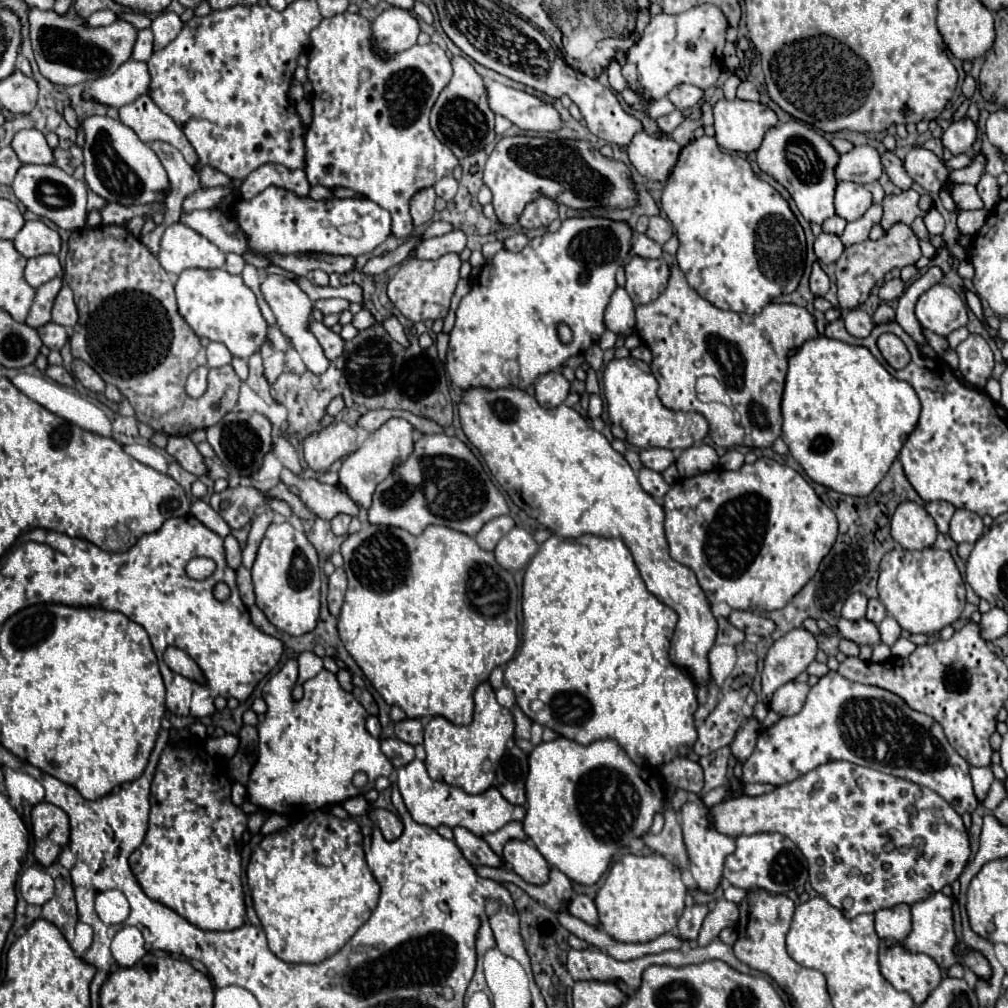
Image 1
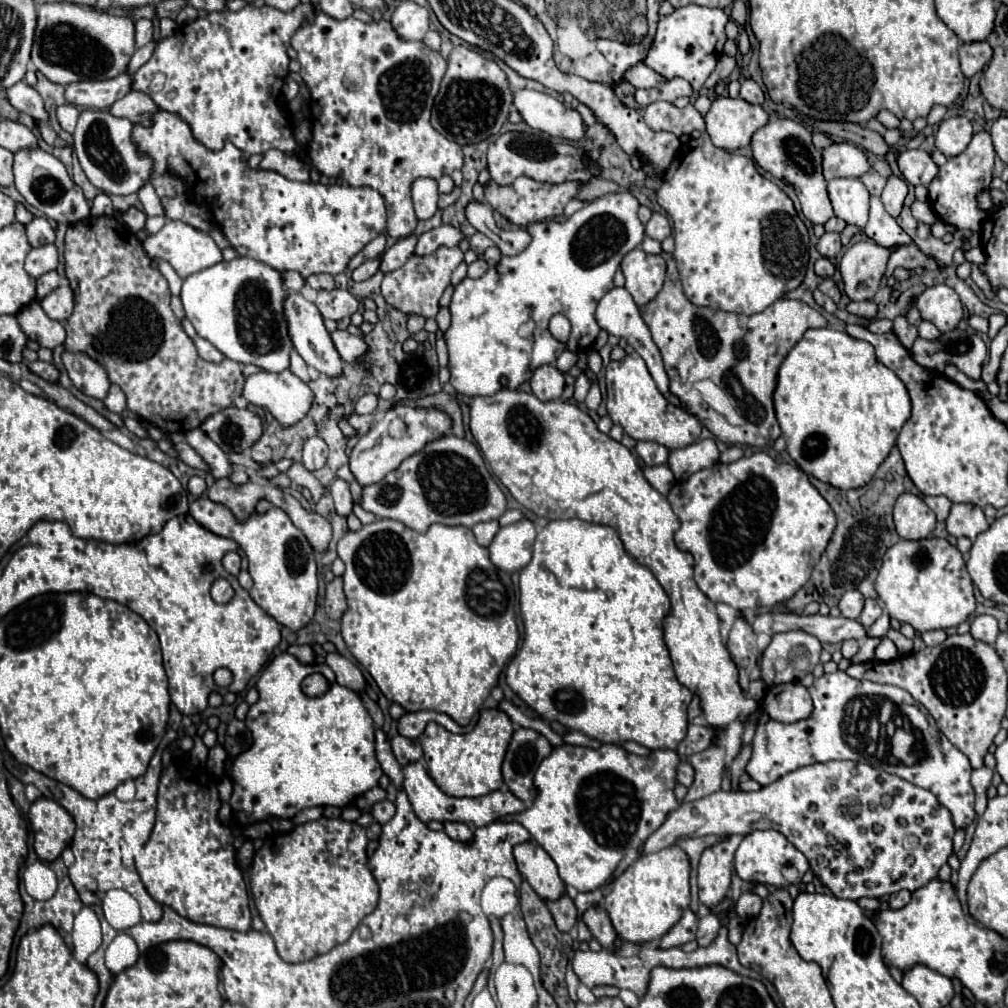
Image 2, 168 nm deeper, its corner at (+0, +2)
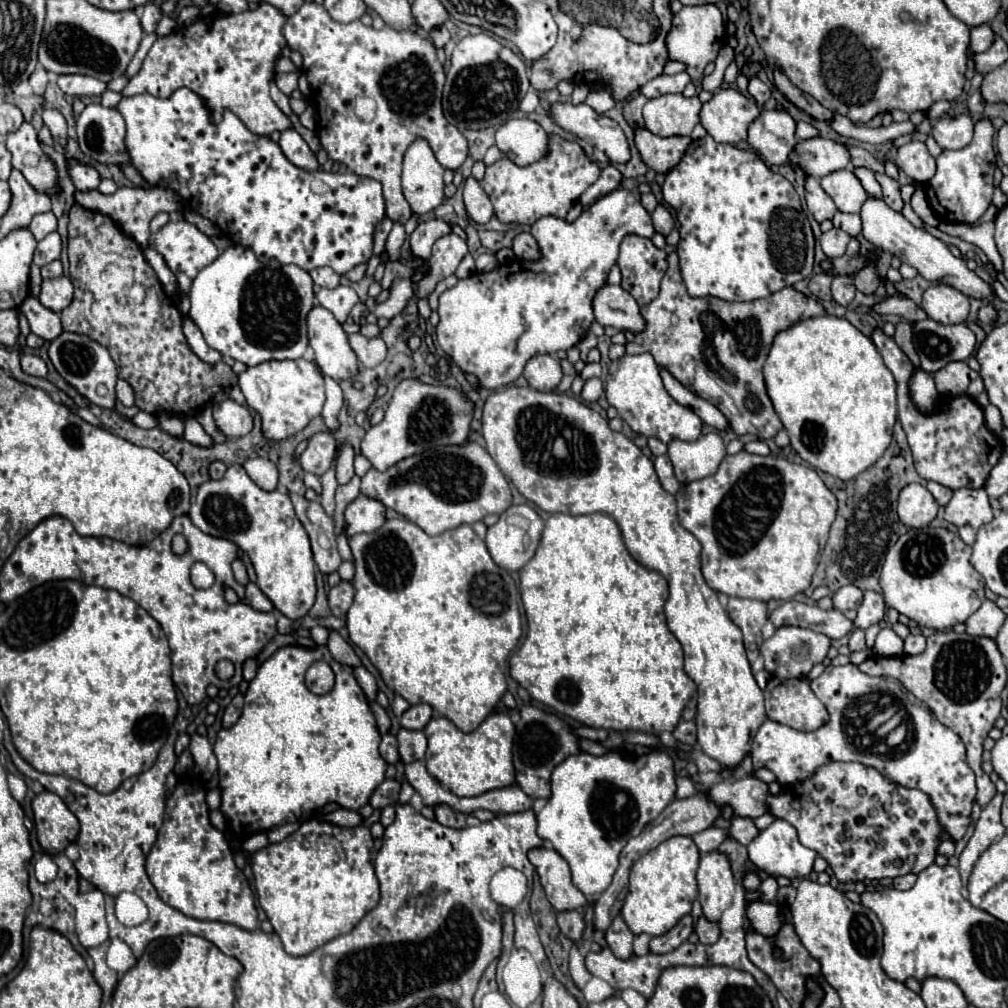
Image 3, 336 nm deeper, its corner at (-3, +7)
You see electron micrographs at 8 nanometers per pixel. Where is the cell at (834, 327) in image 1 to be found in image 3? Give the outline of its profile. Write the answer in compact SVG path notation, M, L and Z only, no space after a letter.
M874 328L872 342L878 348L880 356L884 358L884 364L890 368L890 372L896 378L898 384L898 420L906 432L916 472L924 480L934 480L950 490L958 488L984 488L990 470L998 464L1004 444L1000 438L986 428L984 412L980 404L970 398L968 394L958 394L952 398L940 398L940 406L934 412L922 412L910 398L910 378L914 374L914 366L910 358L900 350L900 346L894 342L894 338L886 336L882 328Z

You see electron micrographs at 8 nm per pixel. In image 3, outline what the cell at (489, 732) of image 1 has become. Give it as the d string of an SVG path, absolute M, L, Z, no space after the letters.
M490 714L476 730L464 734L448 718L434 716L424 734L428 738L426 770L452 794L478 796L494 788L504 788L514 782L512 747L515 726L508 714Z

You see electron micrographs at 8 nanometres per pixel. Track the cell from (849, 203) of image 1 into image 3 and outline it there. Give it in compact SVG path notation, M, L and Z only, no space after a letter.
M848 168L820 178L820 186L834 200L834 204L840 212L860 214L862 202L866 202L866 198L868 198L868 194L862 188L858 176Z

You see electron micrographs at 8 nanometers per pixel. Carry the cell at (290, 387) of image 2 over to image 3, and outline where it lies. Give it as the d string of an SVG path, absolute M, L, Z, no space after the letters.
M282 360L264 362L248 368L238 376L238 386L246 396L250 408L262 416L262 432L270 440L284 440L300 432L314 416L322 412L324 406L324 380L314 362Z

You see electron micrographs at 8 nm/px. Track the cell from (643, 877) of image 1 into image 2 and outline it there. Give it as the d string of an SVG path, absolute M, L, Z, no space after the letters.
M679 845L639 857L615 879L613 891L605 897L605 907L617 935L633 943L661 939L689 907L689 877L689 857Z

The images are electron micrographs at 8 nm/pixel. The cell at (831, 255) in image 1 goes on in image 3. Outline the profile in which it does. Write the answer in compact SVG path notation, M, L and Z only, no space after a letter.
M832 228L832 230L828 230L828 232L822 234L820 246L822 246L822 250L824 250L824 254L828 258L836 258L836 256L842 256L846 252L848 240L850 240L850 236L844 230Z

